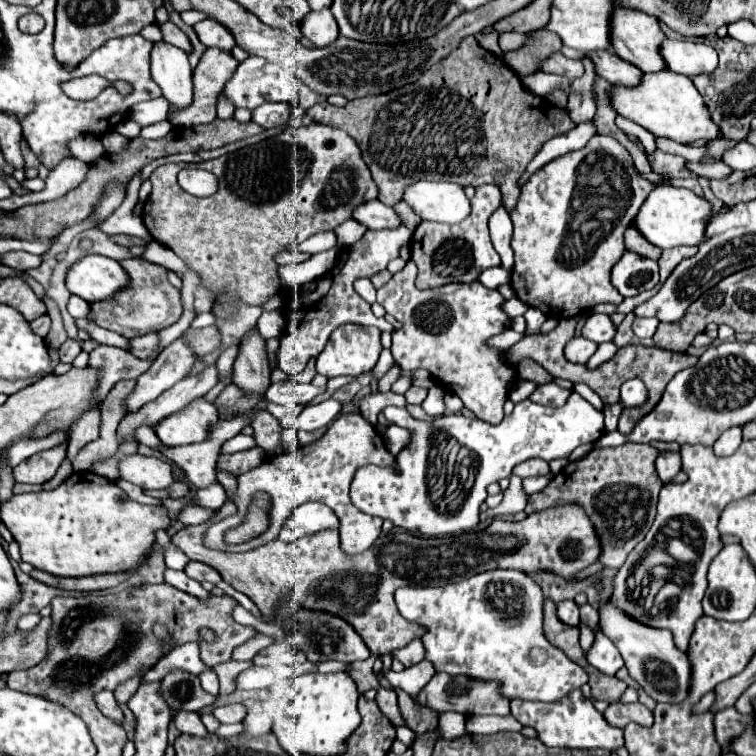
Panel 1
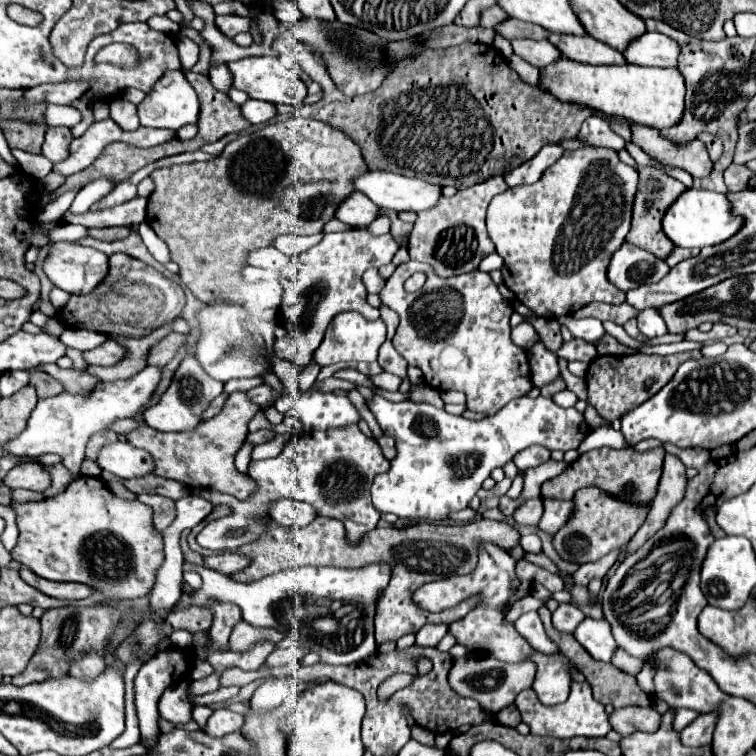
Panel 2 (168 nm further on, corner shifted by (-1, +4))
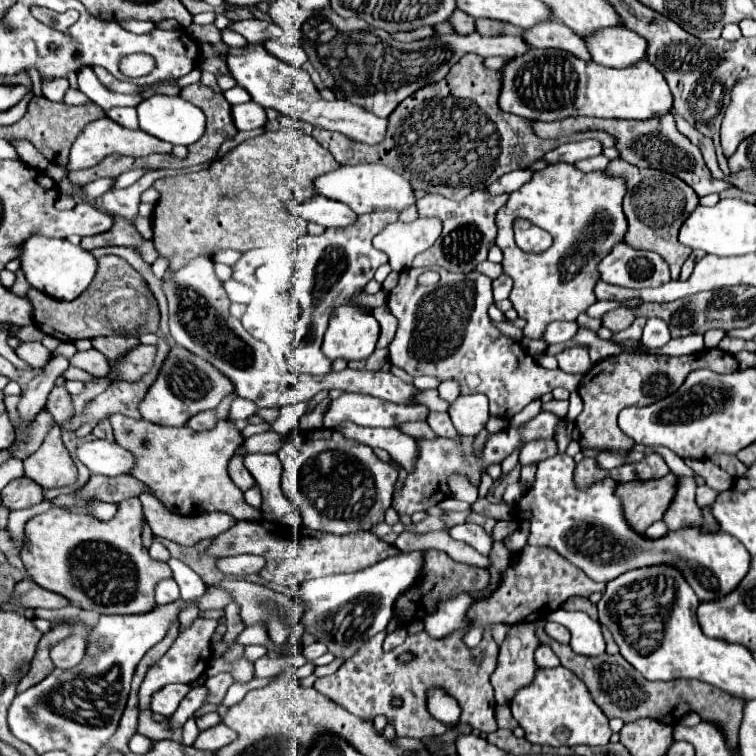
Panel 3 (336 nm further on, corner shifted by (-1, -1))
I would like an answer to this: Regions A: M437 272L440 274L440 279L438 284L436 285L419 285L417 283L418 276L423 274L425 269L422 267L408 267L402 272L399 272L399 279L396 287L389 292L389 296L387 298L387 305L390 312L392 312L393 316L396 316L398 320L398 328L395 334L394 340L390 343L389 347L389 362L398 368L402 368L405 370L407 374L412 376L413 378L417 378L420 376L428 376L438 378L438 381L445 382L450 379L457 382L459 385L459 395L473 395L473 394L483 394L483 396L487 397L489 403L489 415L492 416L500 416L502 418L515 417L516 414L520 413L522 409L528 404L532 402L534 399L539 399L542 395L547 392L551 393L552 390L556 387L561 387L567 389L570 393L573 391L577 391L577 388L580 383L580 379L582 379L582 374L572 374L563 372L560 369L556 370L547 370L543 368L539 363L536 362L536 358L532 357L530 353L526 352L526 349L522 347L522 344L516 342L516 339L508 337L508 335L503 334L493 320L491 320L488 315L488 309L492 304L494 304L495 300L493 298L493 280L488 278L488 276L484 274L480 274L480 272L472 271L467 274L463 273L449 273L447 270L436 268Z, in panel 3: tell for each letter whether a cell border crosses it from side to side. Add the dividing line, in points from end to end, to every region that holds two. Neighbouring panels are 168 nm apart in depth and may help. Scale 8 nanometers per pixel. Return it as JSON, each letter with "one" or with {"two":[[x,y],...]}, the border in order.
{"A":"one"}

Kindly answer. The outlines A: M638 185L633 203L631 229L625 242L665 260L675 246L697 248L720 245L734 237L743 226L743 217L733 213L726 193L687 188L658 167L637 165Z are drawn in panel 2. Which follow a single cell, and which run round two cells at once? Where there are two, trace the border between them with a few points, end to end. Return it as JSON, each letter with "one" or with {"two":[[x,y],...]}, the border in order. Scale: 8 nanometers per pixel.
{"A":{"two":[[687,189],[676,198],[660,219],[660,227],[674,246]]}}

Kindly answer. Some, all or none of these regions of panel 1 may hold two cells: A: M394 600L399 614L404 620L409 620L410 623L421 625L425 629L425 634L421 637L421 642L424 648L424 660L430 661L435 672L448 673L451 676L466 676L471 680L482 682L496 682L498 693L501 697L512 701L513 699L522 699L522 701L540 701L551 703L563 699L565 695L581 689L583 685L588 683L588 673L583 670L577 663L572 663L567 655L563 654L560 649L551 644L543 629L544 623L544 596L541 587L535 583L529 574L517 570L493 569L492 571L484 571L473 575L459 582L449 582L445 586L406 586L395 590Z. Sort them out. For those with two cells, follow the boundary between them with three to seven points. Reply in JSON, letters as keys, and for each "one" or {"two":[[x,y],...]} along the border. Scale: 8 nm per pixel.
{"A":"one"}

